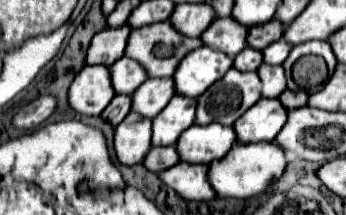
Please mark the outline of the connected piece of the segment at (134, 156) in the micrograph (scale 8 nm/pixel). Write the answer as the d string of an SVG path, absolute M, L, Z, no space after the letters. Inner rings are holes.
M129 113L125 121L115 127L113 147L119 163L141 163L151 149L151 121L137 113Z

